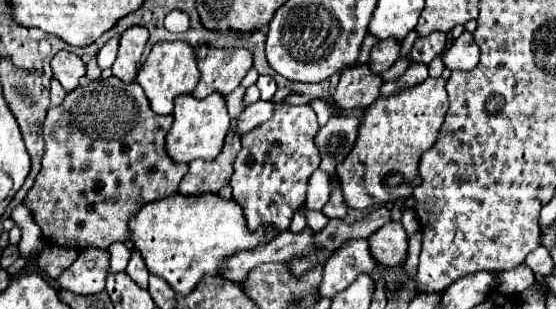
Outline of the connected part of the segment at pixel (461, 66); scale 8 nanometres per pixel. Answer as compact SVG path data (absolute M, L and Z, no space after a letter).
M463 32L453 46L443 54L443 64L449 70L473 70L479 62L479 46L469 32Z

